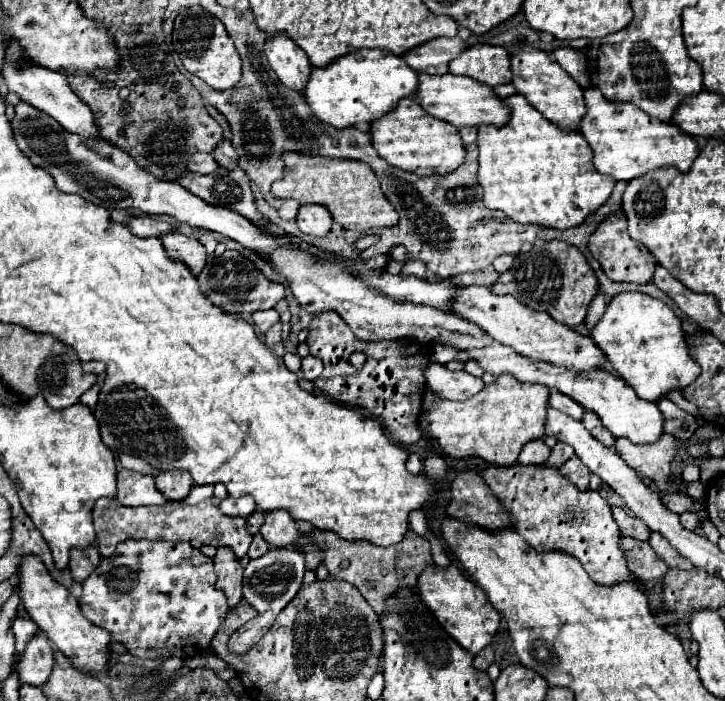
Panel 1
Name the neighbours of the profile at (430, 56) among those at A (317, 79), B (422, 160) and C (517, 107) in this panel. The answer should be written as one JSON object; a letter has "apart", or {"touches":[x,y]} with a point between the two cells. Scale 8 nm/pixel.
{"A":{"touches":[409,66]},"B":"apart","C":"apart"}

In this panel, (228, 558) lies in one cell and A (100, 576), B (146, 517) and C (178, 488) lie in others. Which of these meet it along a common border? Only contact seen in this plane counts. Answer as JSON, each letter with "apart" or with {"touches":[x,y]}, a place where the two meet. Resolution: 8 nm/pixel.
{"A":{"touches":[217,586]},"B":{"touches":[231,549]},"C":"apart"}

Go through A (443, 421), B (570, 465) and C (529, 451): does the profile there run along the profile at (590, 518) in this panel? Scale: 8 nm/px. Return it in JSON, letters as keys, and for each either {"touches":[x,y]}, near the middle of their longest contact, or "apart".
{"A":{"touches":[503,465]},"B":{"touches":[571,481]},"C":{"touches":[530,464]}}

